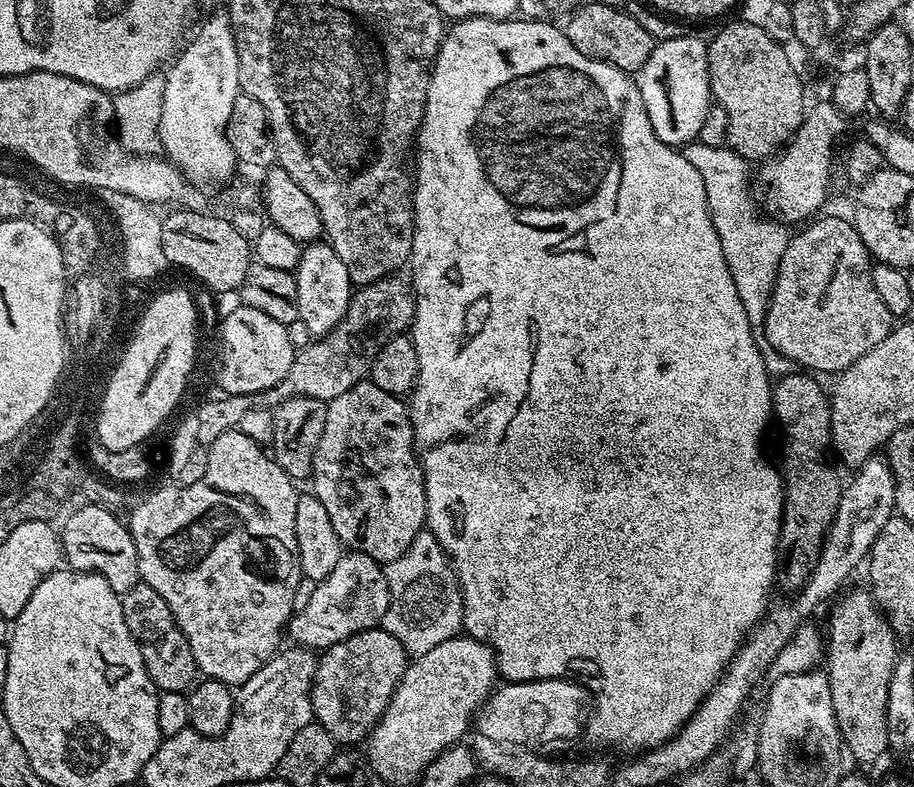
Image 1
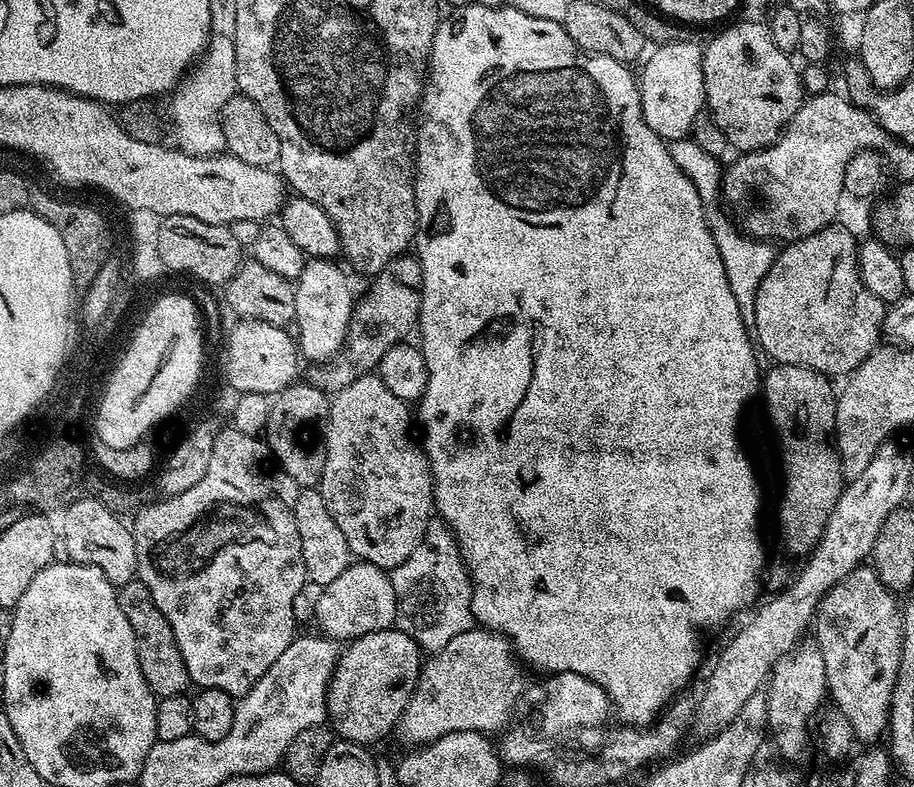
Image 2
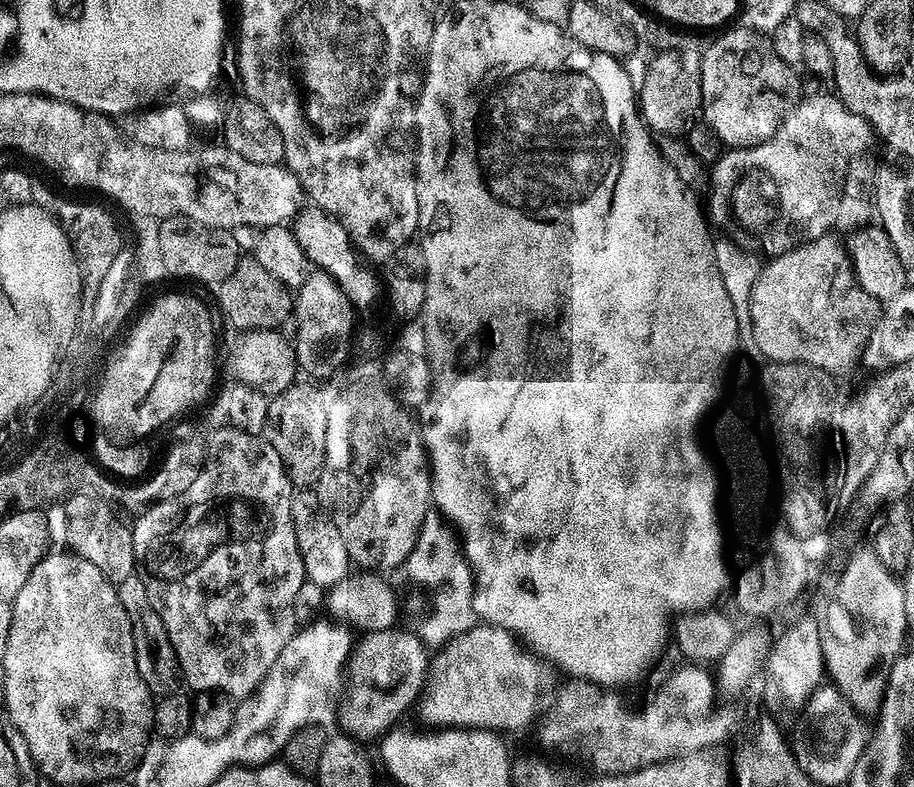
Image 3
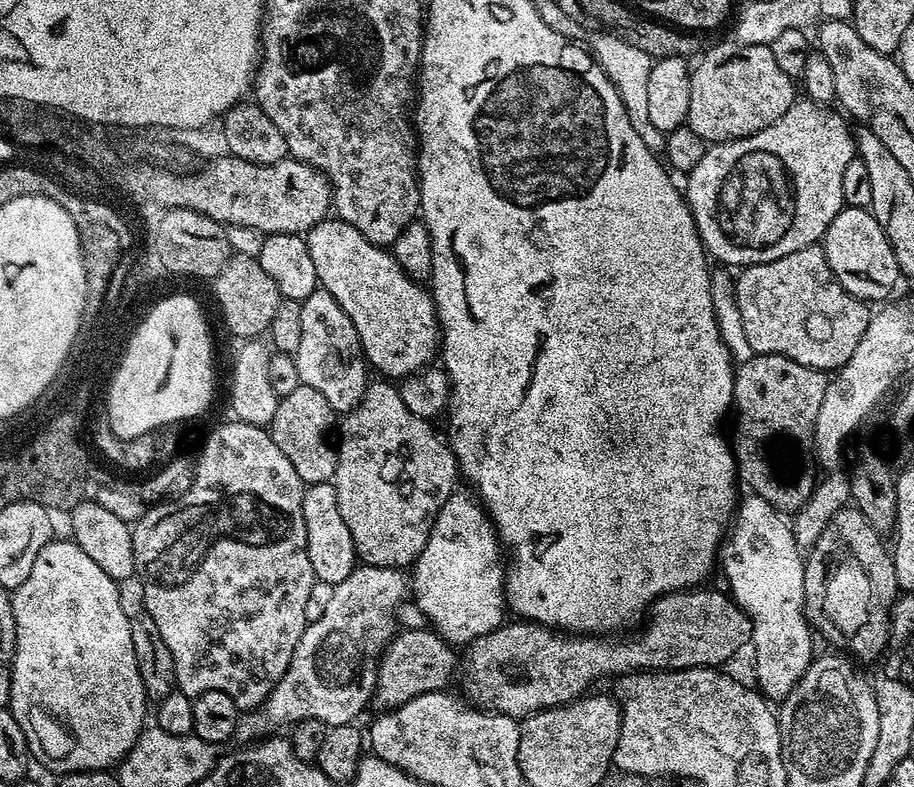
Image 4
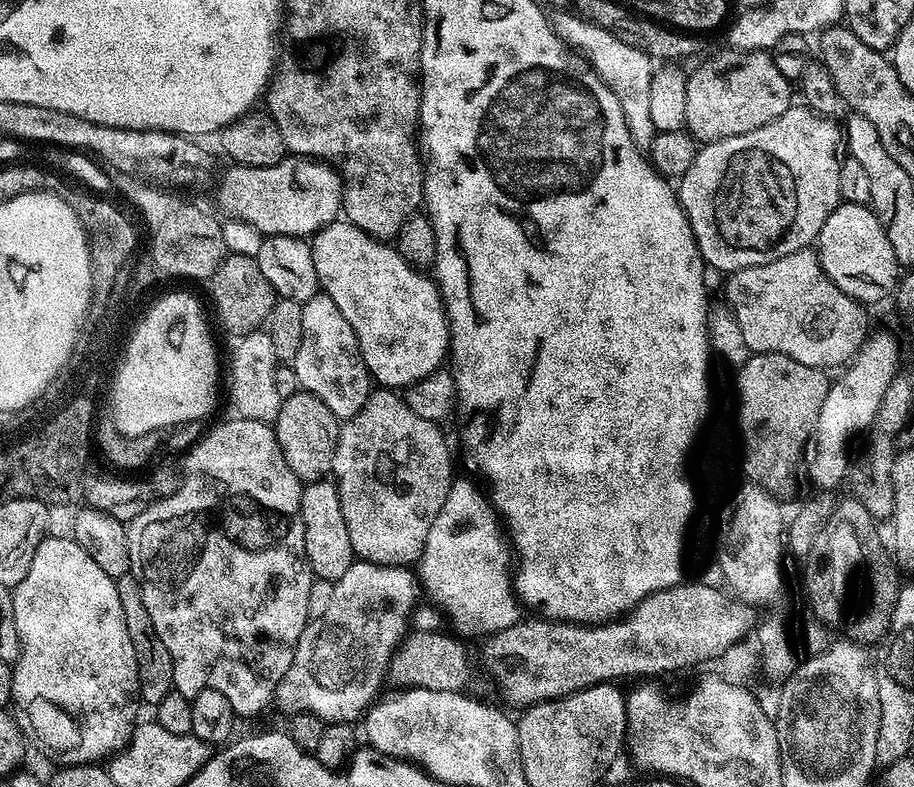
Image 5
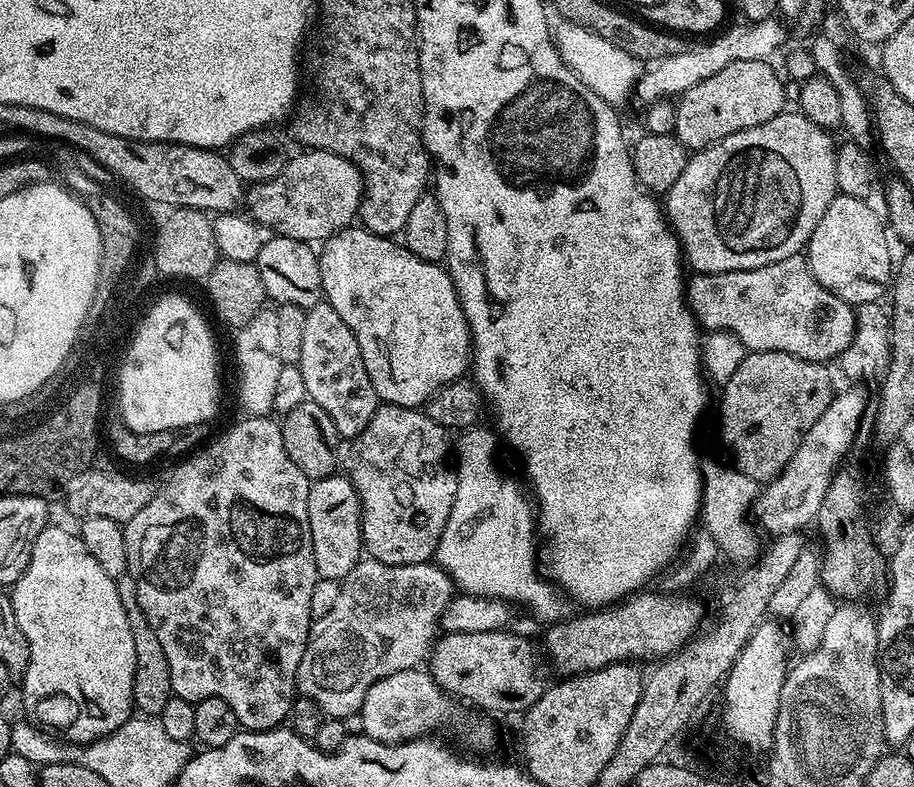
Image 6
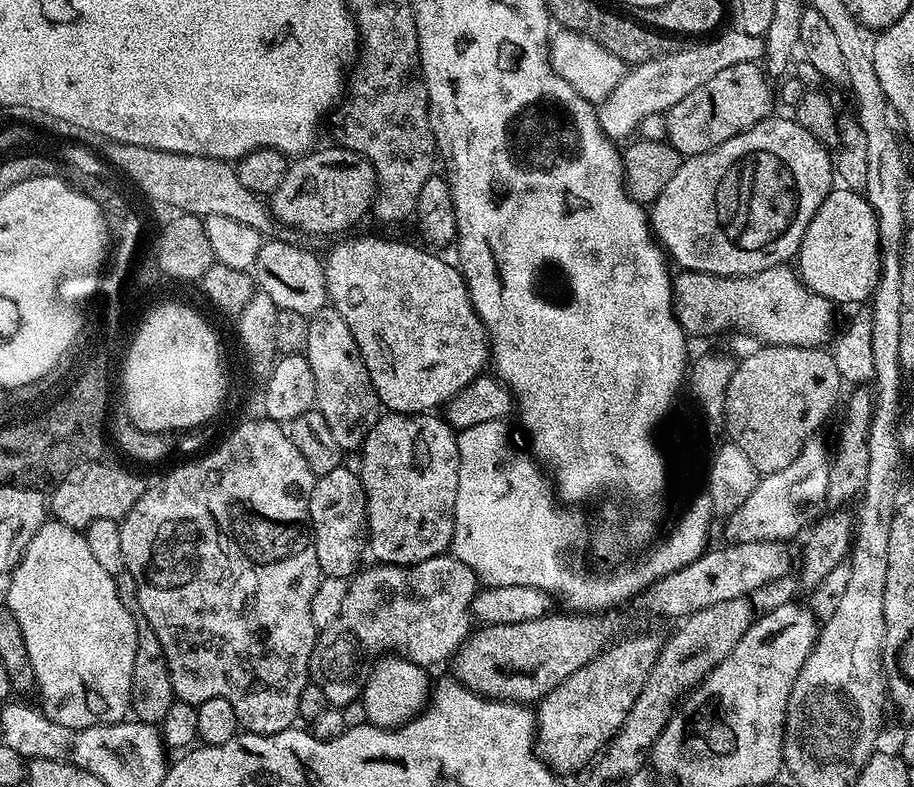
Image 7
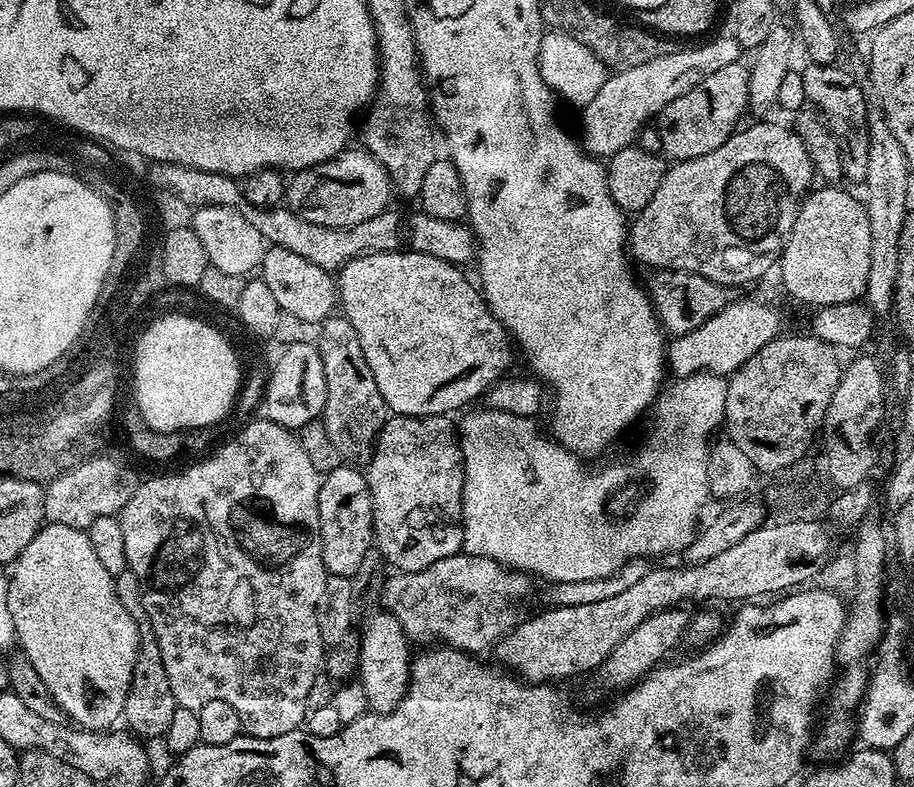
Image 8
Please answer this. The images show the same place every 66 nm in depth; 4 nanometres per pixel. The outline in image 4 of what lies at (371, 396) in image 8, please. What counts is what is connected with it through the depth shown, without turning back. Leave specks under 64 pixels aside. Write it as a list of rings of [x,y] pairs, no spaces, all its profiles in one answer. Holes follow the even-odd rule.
[[[317,287],[315,292],[299,303],[302,338],[294,354],[298,378],[301,384],[314,386],[314,390],[318,390],[318,394],[330,402],[333,412],[352,412],[364,397],[364,391],[370,383],[369,369],[365,361],[358,358],[361,355],[358,330],[354,330],[354,322],[350,322],[346,310],[334,302],[334,294],[325,288]]]

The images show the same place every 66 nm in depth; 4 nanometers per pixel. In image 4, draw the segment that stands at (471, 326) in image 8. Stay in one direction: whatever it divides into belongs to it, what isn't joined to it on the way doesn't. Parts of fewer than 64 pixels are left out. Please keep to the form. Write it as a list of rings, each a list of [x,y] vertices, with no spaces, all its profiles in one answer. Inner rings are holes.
[[[339,218],[320,220],[308,231],[306,239],[319,287],[334,294],[334,302],[346,310],[354,330],[358,330],[363,359],[384,375],[381,377],[413,376],[437,359],[440,319],[436,317],[431,291],[423,292],[423,287],[405,274],[387,247],[370,242]]]

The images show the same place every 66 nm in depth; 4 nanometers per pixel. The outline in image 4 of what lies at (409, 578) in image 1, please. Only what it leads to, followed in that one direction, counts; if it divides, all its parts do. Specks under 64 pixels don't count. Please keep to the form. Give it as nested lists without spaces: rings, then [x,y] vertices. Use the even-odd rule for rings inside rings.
[[[453,491],[452,496],[436,515],[434,526],[426,538],[426,546],[416,563],[410,568],[410,596],[416,599],[416,608],[429,620],[435,632],[452,646],[467,646],[473,640],[490,634],[505,623],[506,597],[504,577],[506,564],[502,559],[502,548],[488,513],[467,491]]]

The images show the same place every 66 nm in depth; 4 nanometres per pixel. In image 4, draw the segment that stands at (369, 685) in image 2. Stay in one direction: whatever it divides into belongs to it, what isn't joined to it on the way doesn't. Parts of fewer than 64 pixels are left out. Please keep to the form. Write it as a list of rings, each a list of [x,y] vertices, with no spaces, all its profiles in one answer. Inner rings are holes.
[[[412,628],[409,632],[397,631],[391,642],[384,647],[384,653],[380,655],[376,666],[374,704],[376,702],[377,709],[396,708],[416,696],[447,689],[448,679],[455,672],[457,675],[457,649],[434,630],[424,628]]]

